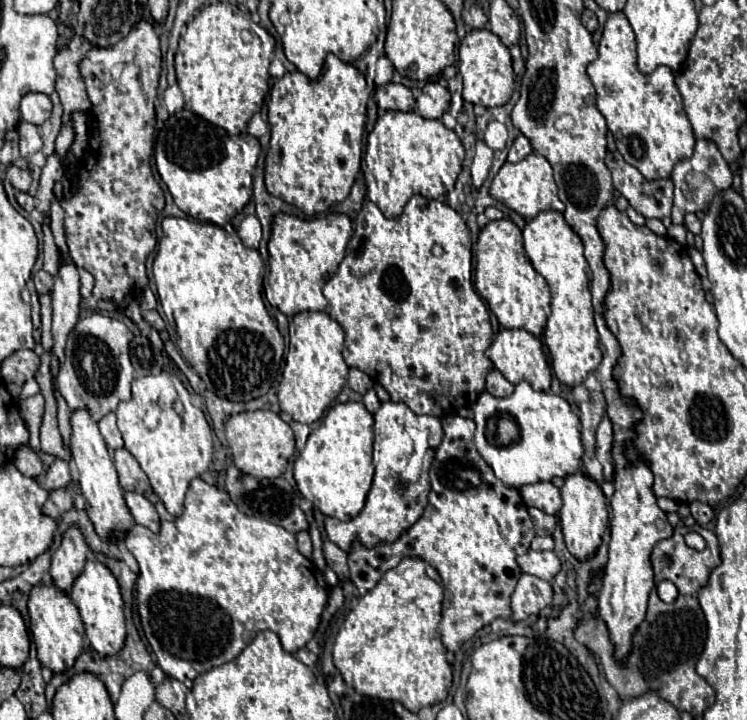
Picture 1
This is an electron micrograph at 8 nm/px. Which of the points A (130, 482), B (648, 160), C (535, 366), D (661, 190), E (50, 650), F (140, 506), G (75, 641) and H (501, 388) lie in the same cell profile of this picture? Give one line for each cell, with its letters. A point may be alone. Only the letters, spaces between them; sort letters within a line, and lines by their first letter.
A
B
C
D
E G
F
H

